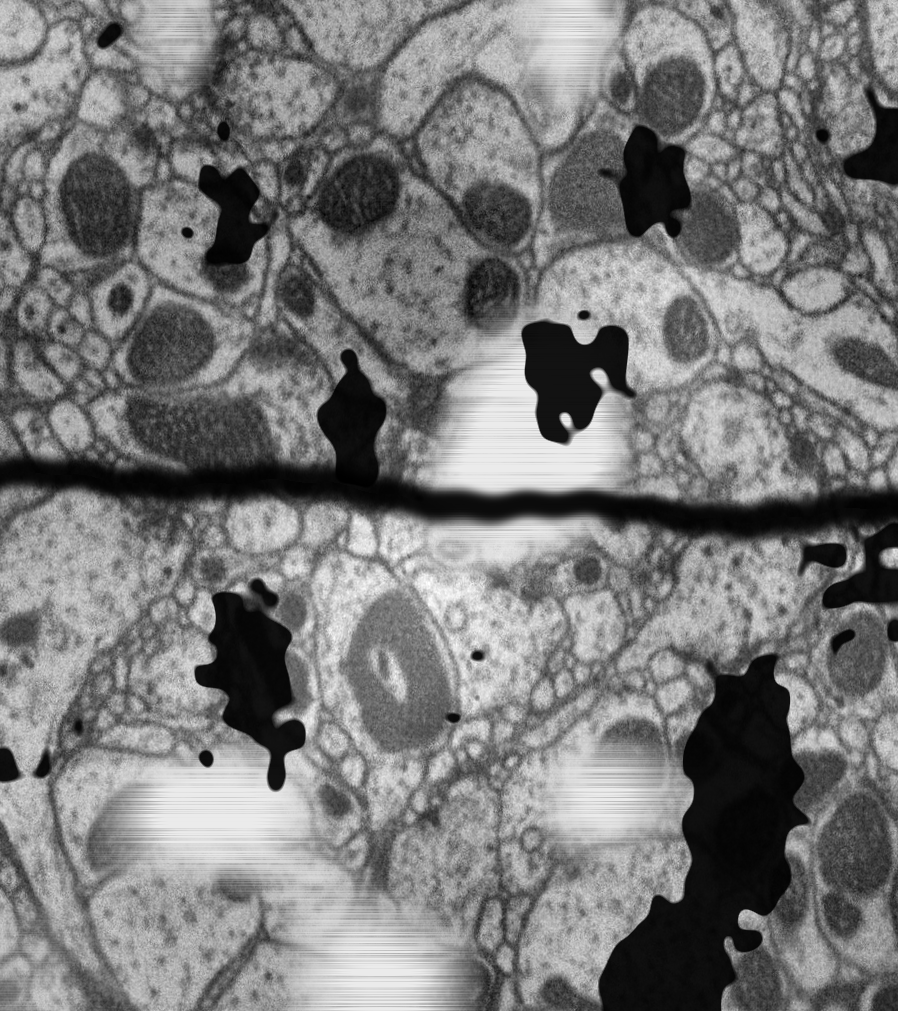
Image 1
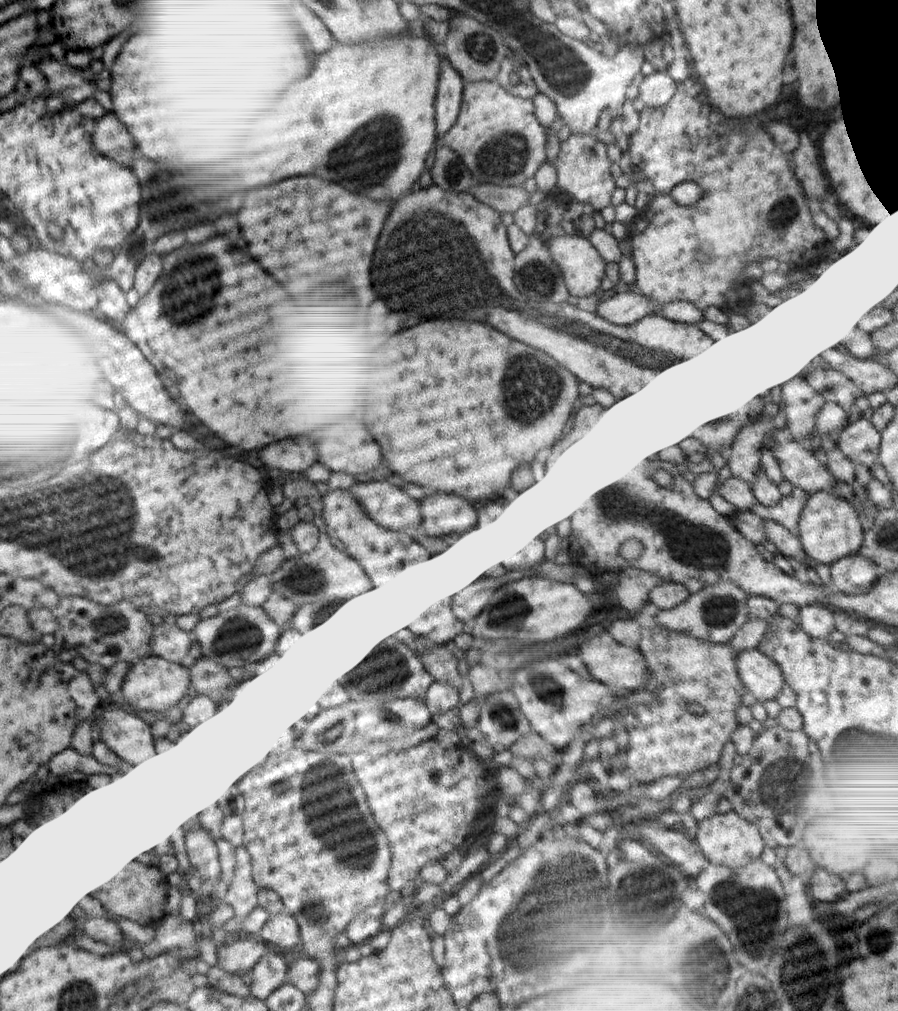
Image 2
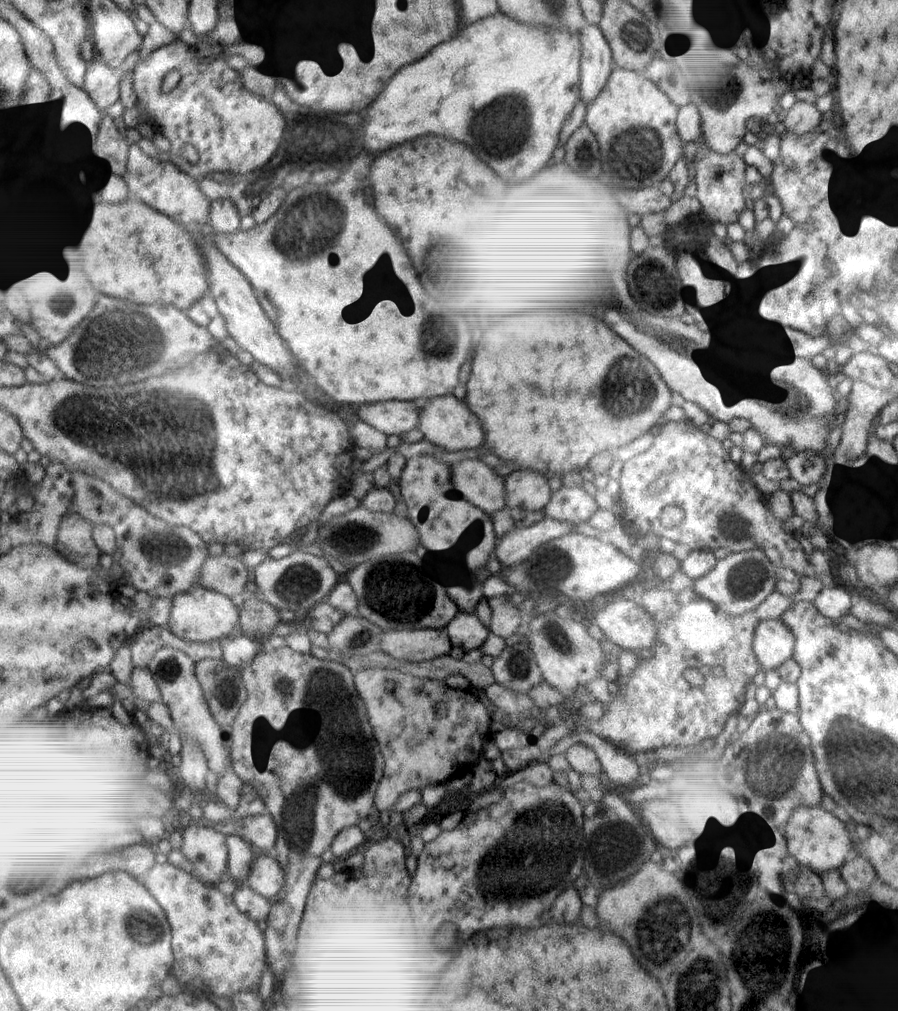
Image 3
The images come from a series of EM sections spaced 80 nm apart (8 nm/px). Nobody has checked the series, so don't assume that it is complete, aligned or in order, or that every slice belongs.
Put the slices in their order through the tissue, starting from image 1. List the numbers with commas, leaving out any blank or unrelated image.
1, 3, 2

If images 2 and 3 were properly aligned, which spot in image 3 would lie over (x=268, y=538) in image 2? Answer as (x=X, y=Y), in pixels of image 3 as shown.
(x=340, y=492)

